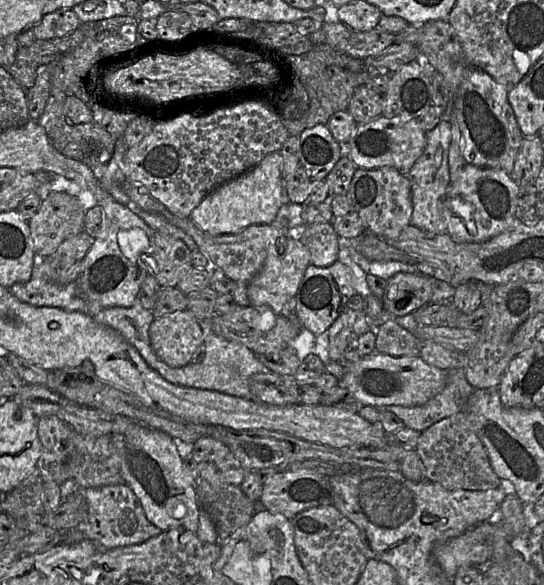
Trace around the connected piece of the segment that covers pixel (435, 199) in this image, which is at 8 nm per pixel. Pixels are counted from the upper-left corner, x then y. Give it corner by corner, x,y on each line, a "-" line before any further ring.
441,121
433,130
426,133
426,147
407,175
411,186
413,212
410,225
429,233
446,233
440,214
440,204
450,185
448,155
451,142
451,126

